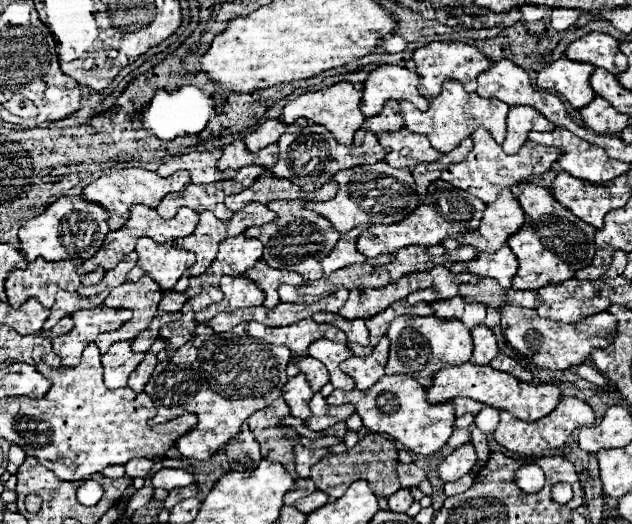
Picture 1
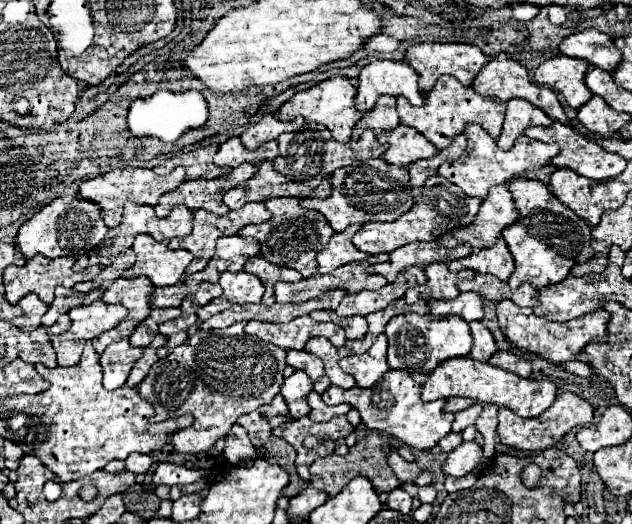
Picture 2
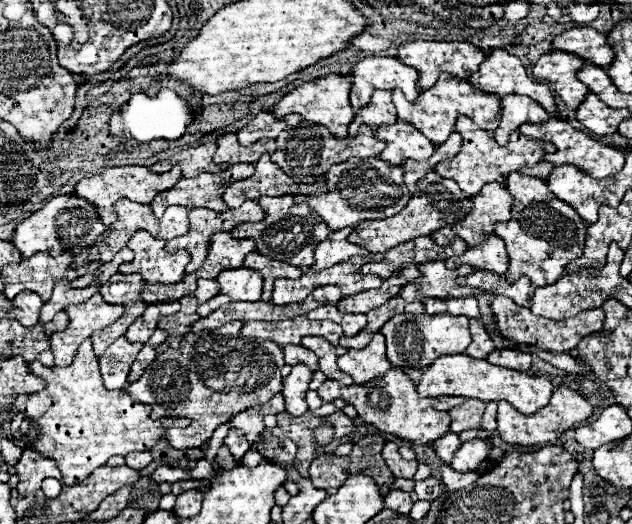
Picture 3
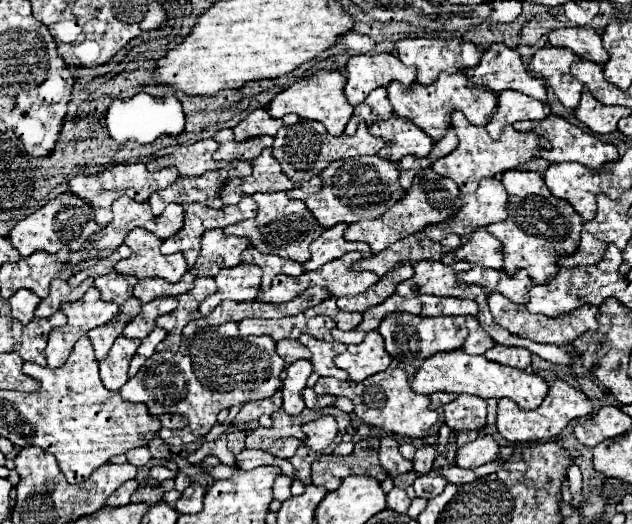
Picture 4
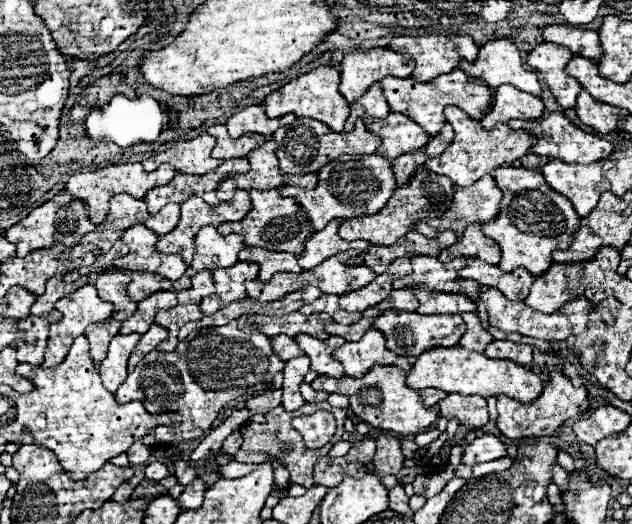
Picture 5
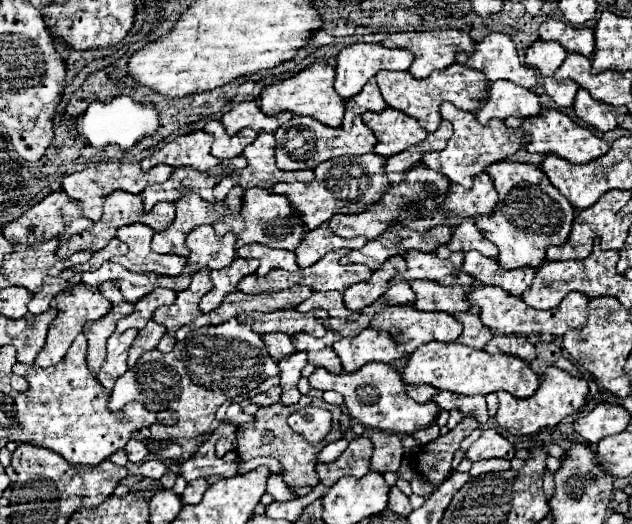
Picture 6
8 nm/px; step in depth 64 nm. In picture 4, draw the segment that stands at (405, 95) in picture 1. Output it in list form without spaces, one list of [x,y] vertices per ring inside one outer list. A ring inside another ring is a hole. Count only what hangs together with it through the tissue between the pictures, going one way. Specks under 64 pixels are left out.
[[[360,54],[352,56],[346,64],[344,94],[348,102],[356,106],[378,86],[386,86],[394,80],[408,86],[414,78],[416,68],[404,66],[396,54]]]

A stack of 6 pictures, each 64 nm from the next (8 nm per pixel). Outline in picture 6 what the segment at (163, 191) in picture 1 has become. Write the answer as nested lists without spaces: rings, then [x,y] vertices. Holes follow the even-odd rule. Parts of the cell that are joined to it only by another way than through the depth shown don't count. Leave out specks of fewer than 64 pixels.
[[[98,162],[98,164],[88,164],[84,170],[74,172],[64,176],[62,180],[62,190],[80,202],[82,206],[82,214],[90,220],[98,220],[100,212],[102,212],[102,196],[106,196],[112,190],[128,190],[132,194],[142,192],[146,186],[150,184],[158,184],[168,180],[172,174],[172,168],[168,164],[158,164],[154,168],[150,168],[148,172],[142,172],[142,168],[138,164],[126,164],[126,162]]]

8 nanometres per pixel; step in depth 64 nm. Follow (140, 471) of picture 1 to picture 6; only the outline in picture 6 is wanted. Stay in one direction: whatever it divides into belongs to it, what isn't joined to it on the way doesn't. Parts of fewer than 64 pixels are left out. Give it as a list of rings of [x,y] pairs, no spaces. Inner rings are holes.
[[[134,438],[132,440],[128,440],[128,444],[124,446],[124,450],[130,454],[130,462],[142,462],[150,452],[148,452],[148,448],[146,448],[146,444],[142,444],[142,442],[136,442]]]

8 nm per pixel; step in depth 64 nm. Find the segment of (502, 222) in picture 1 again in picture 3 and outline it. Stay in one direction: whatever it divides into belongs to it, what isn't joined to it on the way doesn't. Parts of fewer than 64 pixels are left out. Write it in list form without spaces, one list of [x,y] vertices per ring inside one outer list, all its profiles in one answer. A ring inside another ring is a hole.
[[[500,182],[484,184],[484,188],[470,198],[472,210],[464,220],[444,226],[438,232],[432,232],[432,240],[440,246],[448,246],[456,236],[468,242],[468,246],[478,244],[484,234],[492,232],[492,224],[510,220],[512,196]]]

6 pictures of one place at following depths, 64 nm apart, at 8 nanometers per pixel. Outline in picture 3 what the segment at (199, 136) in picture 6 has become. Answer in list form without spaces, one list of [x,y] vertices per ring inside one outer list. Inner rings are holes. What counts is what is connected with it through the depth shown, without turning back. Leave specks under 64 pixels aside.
[[[206,142],[200,146],[192,146],[192,148],[184,148],[180,152],[176,152],[172,158],[164,160],[164,162],[156,162],[154,166],[150,166],[152,172],[166,172],[172,166],[180,166],[182,176],[184,178],[196,178],[202,172],[220,172],[224,170],[224,166],[214,164],[212,156],[216,152],[216,142]]]

